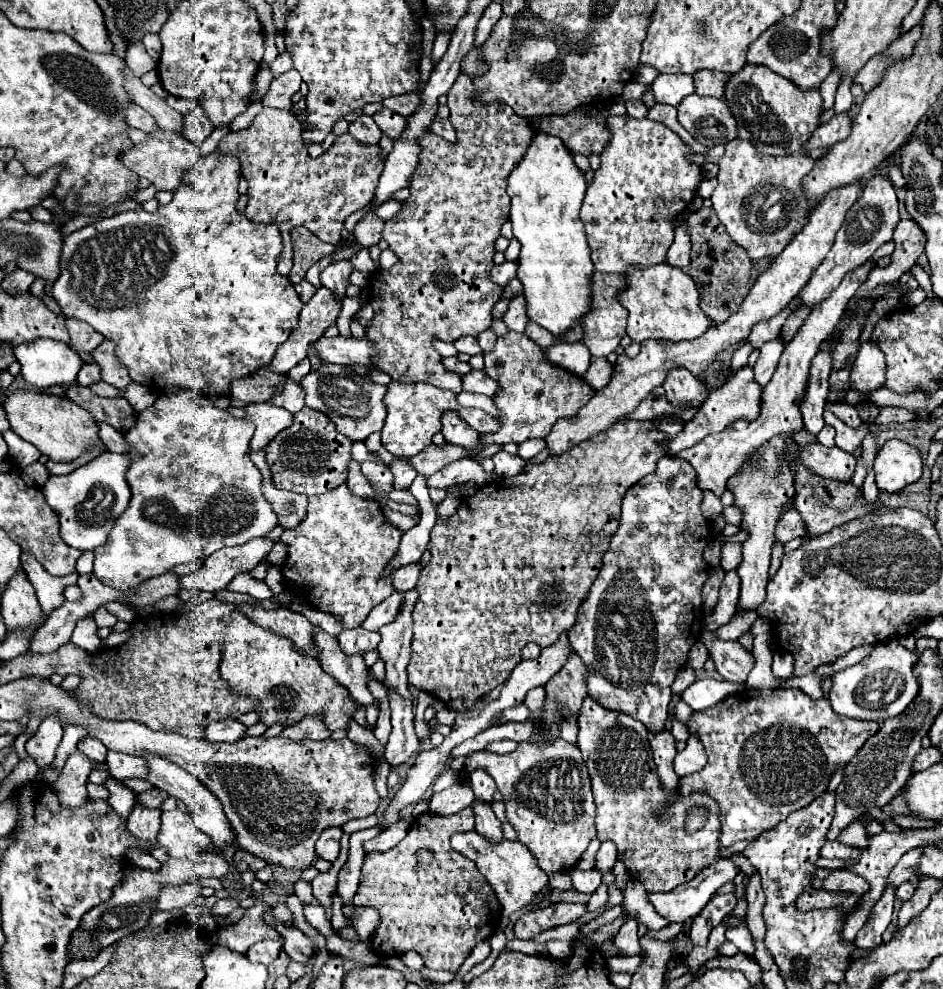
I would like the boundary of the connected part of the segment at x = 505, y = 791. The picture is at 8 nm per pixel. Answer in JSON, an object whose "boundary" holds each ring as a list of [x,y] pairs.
{"boundary":[[[556,739],[544,747],[518,743],[516,751],[508,755],[496,755],[484,749],[466,757],[460,775],[470,775],[474,769],[484,769],[496,781],[510,825],[518,833],[520,843],[536,857],[542,871],[570,871],[578,863],[580,855],[596,837],[596,805],[588,769],[576,745],[564,739]]]}

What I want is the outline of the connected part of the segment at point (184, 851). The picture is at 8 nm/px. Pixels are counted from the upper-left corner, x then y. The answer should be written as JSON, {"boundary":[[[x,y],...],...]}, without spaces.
{"boundary":[[[174,809],[162,813],[162,829],[152,849],[154,847],[166,847],[168,855],[182,859],[188,857],[194,847],[212,847],[212,843],[208,837],[204,837],[204,833],[200,833],[200,829],[192,825],[192,817],[188,817],[188,813]]]}

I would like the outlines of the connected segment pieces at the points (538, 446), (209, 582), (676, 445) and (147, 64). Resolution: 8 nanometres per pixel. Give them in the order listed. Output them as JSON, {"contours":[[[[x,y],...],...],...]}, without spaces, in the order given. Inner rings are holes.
{"contours":[[[[542,438],[528,439],[525,442],[518,445],[518,455],[522,457],[525,461],[528,461],[545,448],[546,448],[545,439]]],[[[268,537],[252,539],[240,547],[224,547],[212,553],[204,567],[180,579],[182,589],[198,591],[222,591],[238,573],[252,571],[274,547],[274,541]]],[[[746,365],[744,369],[738,369],[722,387],[718,387],[710,393],[710,397],[700,407],[700,413],[696,413],[694,419],[688,425],[684,425],[684,429],[676,437],[668,437],[666,455],[678,455],[680,451],[684,451],[688,447],[694,447],[706,435],[720,433],[726,425],[730,425],[736,419],[752,421],[756,417],[756,413],[760,411],[760,395],[762,395],[762,387],[758,387],[756,381],[752,379],[752,367]]],[[[136,41],[136,43],[130,43],[130,45],[128,45],[124,61],[126,61],[126,65],[130,67],[130,71],[136,73],[138,79],[140,79],[144,73],[148,73],[150,69],[156,67],[156,63],[152,61],[152,57],[146,53],[142,41]]]]}

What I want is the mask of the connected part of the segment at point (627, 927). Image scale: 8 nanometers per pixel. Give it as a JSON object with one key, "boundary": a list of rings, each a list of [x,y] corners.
{"boundary":[[[634,919],[626,921],[620,927],[618,935],[614,937],[614,945],[620,947],[626,955],[640,955],[642,953],[640,945],[638,945],[638,925],[636,925]]]}

